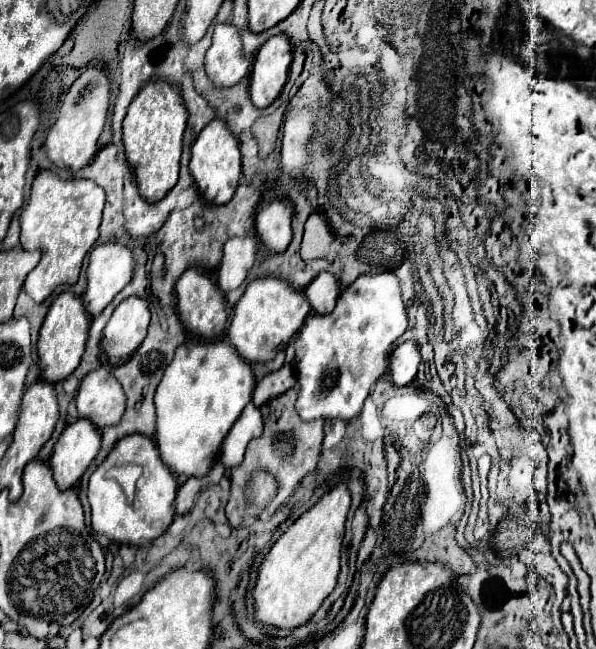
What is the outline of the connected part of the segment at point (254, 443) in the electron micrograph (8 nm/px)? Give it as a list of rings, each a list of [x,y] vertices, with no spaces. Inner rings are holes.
[[[298,385],[292,387],[290,391],[286,391],[284,395],[262,405],[262,409],[260,409],[262,419],[264,419],[262,435],[248,443],[244,461],[236,467],[230,467],[232,495],[230,495],[230,501],[226,505],[226,517],[228,517],[230,527],[240,527],[246,515],[258,517],[260,513],[274,513],[280,505],[284,505],[288,501],[288,497],[294,493],[294,489],[302,481],[302,477],[306,477],[310,471],[314,471],[318,457],[320,457],[320,445],[324,439],[324,421],[322,419],[302,421],[294,409],[296,397],[298,397]],[[254,471],[268,471],[272,477],[276,477],[276,483],[278,483],[276,497],[262,509],[256,505],[250,505],[246,501],[246,495],[244,495],[246,483],[250,481]]]

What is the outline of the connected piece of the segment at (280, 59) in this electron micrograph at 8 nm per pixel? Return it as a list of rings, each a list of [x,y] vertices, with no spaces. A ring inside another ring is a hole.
[[[286,35],[268,39],[254,61],[250,77],[250,97],[260,109],[268,107],[282,91],[292,63],[292,43]]]

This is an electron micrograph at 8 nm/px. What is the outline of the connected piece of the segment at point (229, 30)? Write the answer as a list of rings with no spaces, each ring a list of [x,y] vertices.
[[[234,23],[214,27],[212,45],[206,51],[206,73],[218,87],[236,85],[252,67],[252,57],[242,49],[242,37]]]

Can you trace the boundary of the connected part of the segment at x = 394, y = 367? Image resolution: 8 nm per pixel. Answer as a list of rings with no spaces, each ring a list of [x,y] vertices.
[[[404,341],[402,345],[398,345],[390,355],[390,375],[394,385],[396,387],[408,385],[416,377],[418,365],[420,365],[418,345],[414,341]]]

